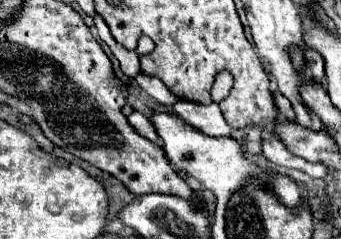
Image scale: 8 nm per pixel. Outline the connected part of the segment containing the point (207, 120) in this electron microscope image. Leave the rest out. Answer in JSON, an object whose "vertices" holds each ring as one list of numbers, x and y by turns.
{"vertices":[[180,99,172,111,184,119,188,125,200,129,200,131,206,131,208,135,230,135,230,137,236,137,240,143,246,143,244,141,244,133,242,131,232,131,228,127,228,123,224,121,224,117,220,115,220,109,218,109,218,103,210,103,210,105,196,105,196,103,190,103,190,101,184,101]]}

